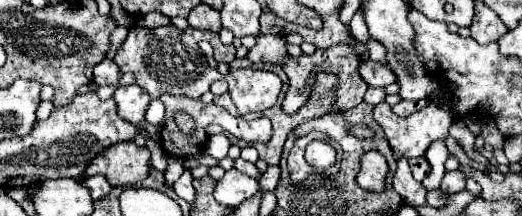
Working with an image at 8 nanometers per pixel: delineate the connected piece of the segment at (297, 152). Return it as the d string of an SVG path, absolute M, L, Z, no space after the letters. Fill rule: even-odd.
M311 131L308 135L305 135L305 137L299 137L299 139L295 141L295 145L293 145L293 149L291 149L287 160L287 169L289 169L291 185L301 185L303 179L313 173L313 167L308 163L303 163L302 156L305 153L306 145L315 139L330 142L330 138L326 134L317 131Z

